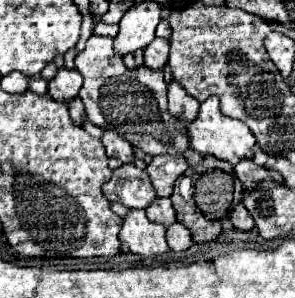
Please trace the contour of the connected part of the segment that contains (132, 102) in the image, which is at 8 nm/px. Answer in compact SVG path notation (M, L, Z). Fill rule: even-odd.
M93 34L85 50L75 58L75 66L85 78L81 100L87 112L167 112L167 84L161 70L137 68L127 70L123 60L113 52L113 38Z

